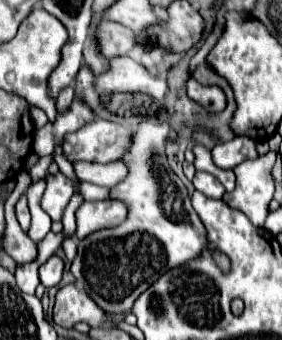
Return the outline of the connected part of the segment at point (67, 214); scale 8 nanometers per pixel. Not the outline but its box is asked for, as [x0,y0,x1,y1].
[62,195,82,239]

